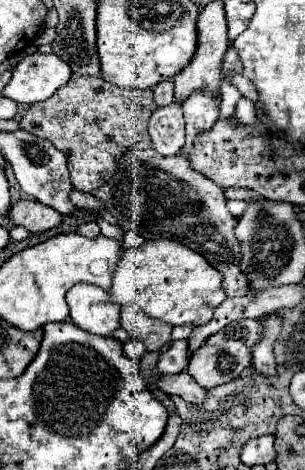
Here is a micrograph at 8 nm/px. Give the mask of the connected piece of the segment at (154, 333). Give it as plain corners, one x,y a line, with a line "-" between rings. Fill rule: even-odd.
122,306
120,322
130,332
130,336
146,344
146,350
160,350
170,340
172,326
146,316
146,312
142,312
138,306

